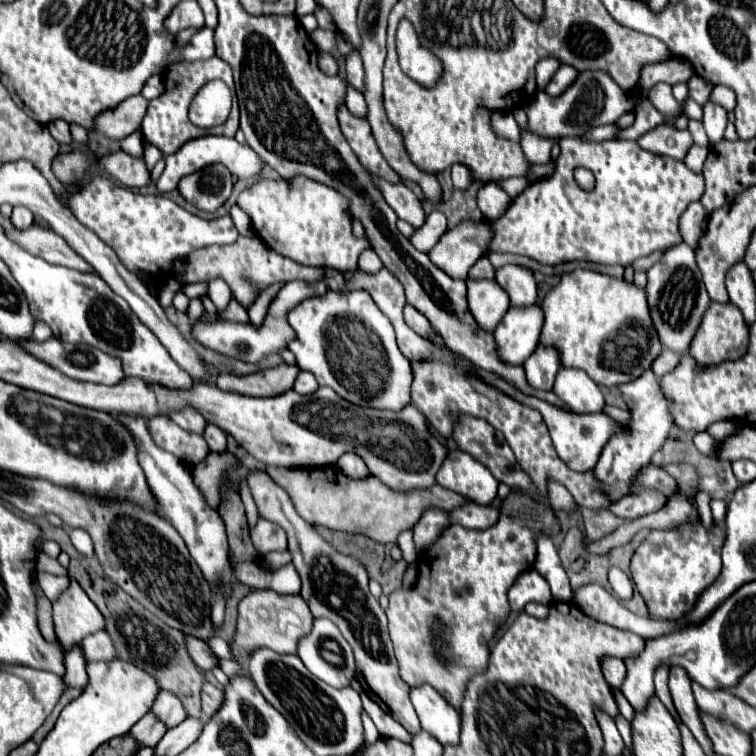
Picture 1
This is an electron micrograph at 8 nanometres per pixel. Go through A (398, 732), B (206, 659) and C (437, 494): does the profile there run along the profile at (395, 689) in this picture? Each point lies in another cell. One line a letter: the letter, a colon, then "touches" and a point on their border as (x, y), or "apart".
A: touches (387, 712)
B: apart
C: touches (288, 496)

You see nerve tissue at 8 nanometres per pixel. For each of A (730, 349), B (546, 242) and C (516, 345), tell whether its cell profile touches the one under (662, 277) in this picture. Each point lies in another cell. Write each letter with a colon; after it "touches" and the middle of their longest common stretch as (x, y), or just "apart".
A: touches (698, 327)
B: touches (672, 246)
C: apart

